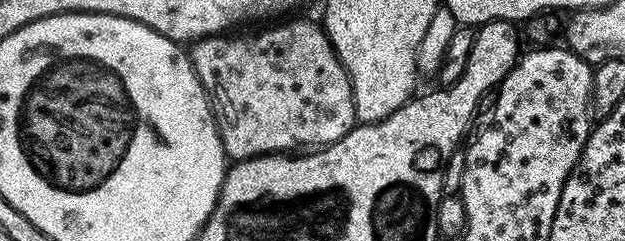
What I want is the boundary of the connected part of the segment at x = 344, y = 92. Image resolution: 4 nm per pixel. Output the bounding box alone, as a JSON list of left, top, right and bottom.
[189,19,356,160]

